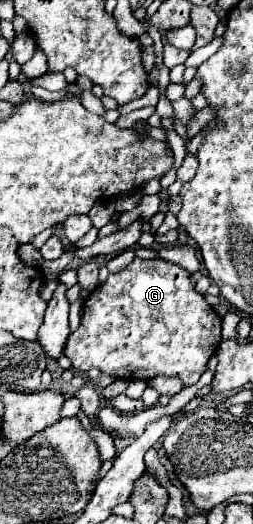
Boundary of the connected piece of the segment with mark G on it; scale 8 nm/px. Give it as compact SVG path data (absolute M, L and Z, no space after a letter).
M135 258L125 270L109 274L91 296L83 302L83 320L69 336L65 356L71 358L75 372L85 374L89 368L99 368L103 374L123 380L151 380L155 376L177 376L185 386L197 384L207 368L209 358L221 342L221 316L207 304L205 296L195 290L191 274L165 260Z

